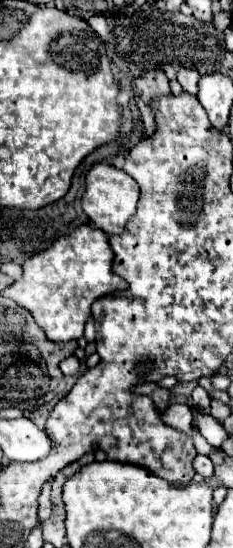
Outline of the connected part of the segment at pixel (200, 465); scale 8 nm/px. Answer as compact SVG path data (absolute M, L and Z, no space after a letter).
M200 454L194 458L194 470L196 470L198 474L202 474L204 478L210 478L210 476L214 474L214 468L212 468L210 458L208 458L208 456L200 456Z

